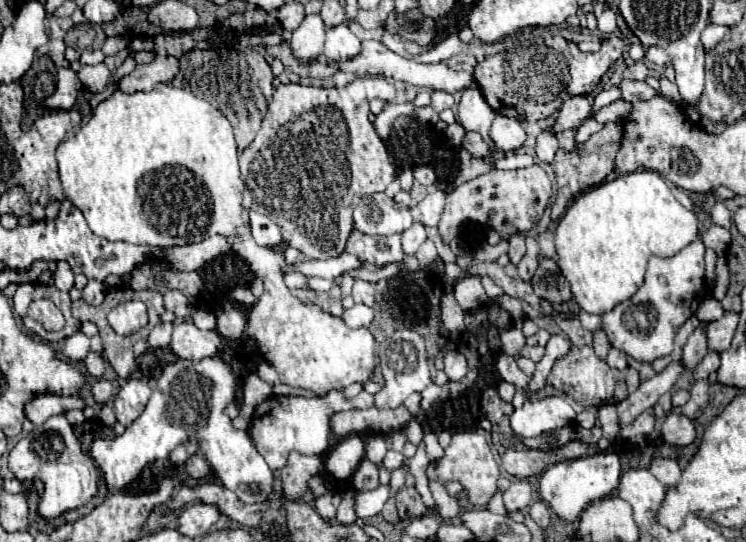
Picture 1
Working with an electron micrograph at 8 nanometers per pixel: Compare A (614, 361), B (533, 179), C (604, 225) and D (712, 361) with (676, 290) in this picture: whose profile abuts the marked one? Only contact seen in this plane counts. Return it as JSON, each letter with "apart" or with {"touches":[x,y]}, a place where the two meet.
{"A":{"touches":[619,349]},"B":"apart","C":{"touches":[644,275]},"D":"apart"}

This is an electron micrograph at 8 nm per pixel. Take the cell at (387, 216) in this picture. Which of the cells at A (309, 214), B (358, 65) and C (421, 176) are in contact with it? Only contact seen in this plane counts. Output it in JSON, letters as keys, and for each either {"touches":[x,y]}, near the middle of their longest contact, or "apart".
{"A":{"touches":[359,202]},"B":"apart","C":"apart"}

